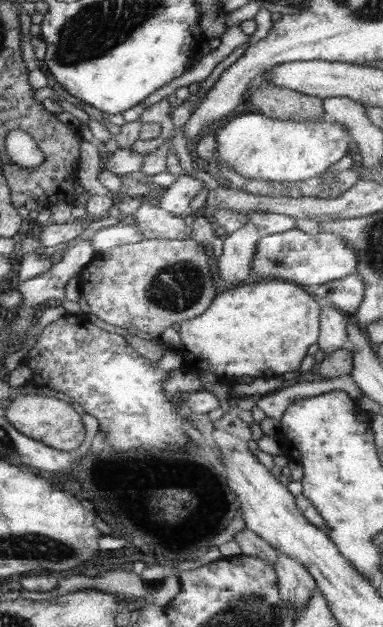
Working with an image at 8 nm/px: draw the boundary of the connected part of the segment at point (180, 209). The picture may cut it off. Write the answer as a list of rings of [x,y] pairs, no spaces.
[[[186,173],[186,175],[178,175],[175,176],[175,181],[167,187],[163,194],[159,196],[159,204],[158,206],[161,207],[163,210],[167,210],[172,212],[175,216],[184,216],[189,212],[189,204],[193,202],[193,198],[197,196],[200,192],[206,194],[206,187],[205,184],[208,181],[201,181],[195,178],[193,175]]]

